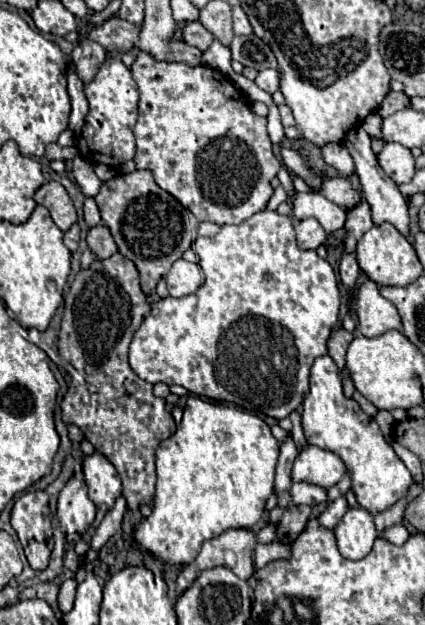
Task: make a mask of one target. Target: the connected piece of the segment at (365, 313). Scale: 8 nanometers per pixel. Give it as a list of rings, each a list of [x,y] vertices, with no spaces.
[[[366,280],[356,296],[356,314],[358,314],[358,328],[366,338],[374,338],[384,334],[386,330],[400,330],[400,316],[392,302],[380,296],[376,282]]]

